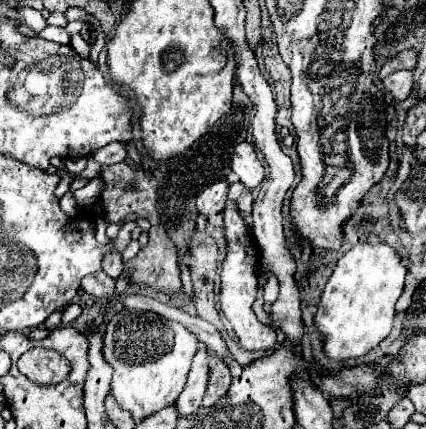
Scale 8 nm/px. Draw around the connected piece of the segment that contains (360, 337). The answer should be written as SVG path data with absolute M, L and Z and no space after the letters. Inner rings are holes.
M385 243L357 245L337 261L313 317L313 325L323 339L323 353L329 359L337 363L359 359L389 335L405 273L399 253Z

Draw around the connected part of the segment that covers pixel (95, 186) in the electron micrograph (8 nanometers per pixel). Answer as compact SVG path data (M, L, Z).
M95 177L83 189L76 190L73 193L73 197L78 205L85 207L85 205L93 205L99 199L101 191L103 191L103 179L101 177Z

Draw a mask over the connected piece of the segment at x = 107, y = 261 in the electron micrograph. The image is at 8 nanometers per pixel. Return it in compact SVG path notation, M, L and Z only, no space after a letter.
M109 251L109 253L103 255L103 271L113 279L117 279L121 275L123 261L121 261L121 253L119 251Z

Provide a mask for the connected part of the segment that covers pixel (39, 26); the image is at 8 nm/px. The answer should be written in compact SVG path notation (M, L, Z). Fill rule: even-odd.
M23 7L23 9L19 9L19 13L21 13L21 19L33 29L33 33L41 33L45 29L47 21L43 19L41 11L35 11L31 7Z

